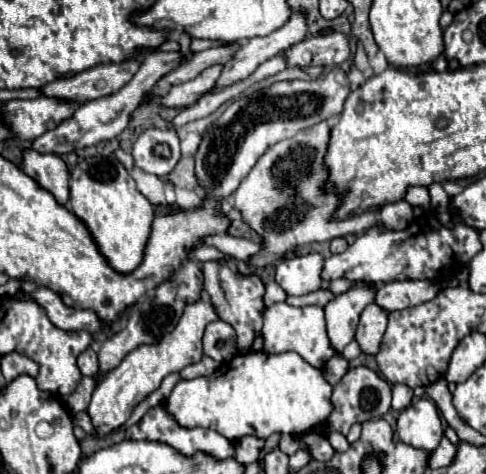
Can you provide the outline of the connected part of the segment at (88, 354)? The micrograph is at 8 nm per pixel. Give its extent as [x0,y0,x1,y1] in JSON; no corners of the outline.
[77,348,99,376]

